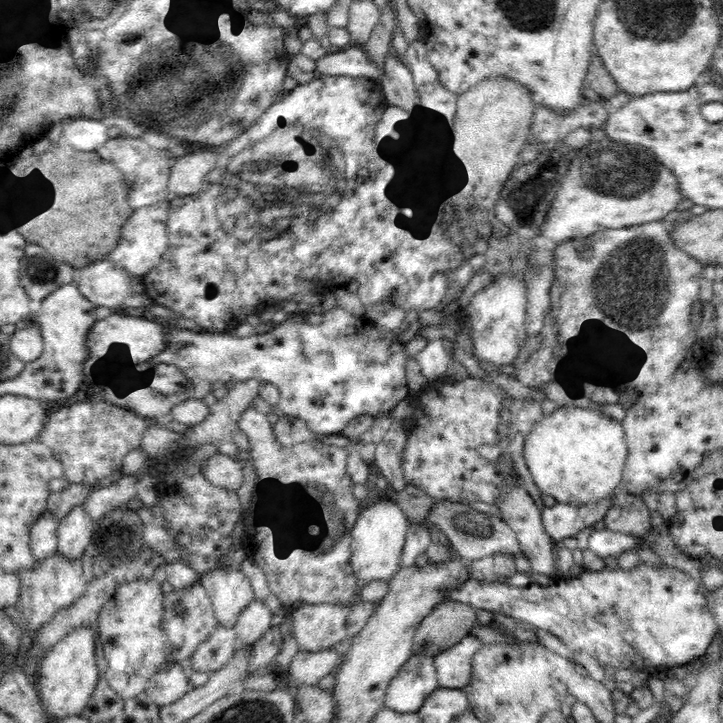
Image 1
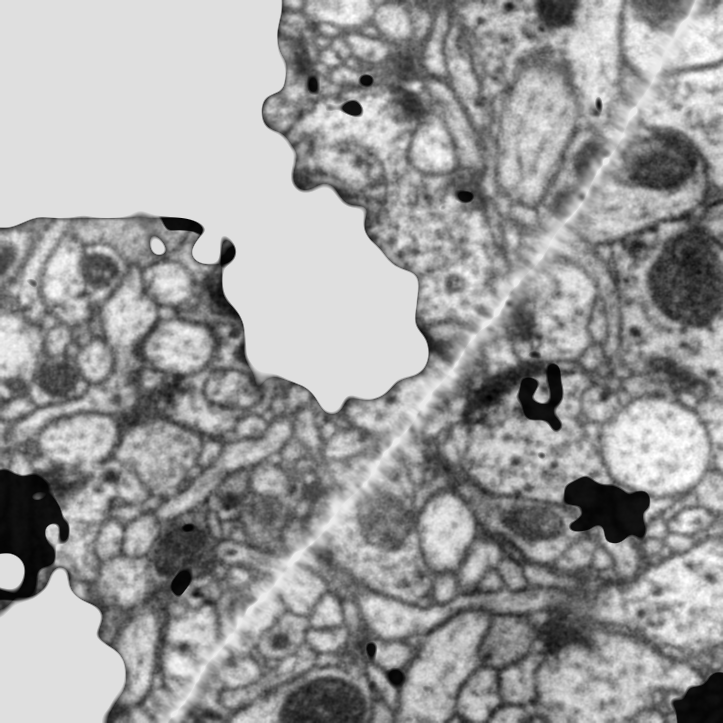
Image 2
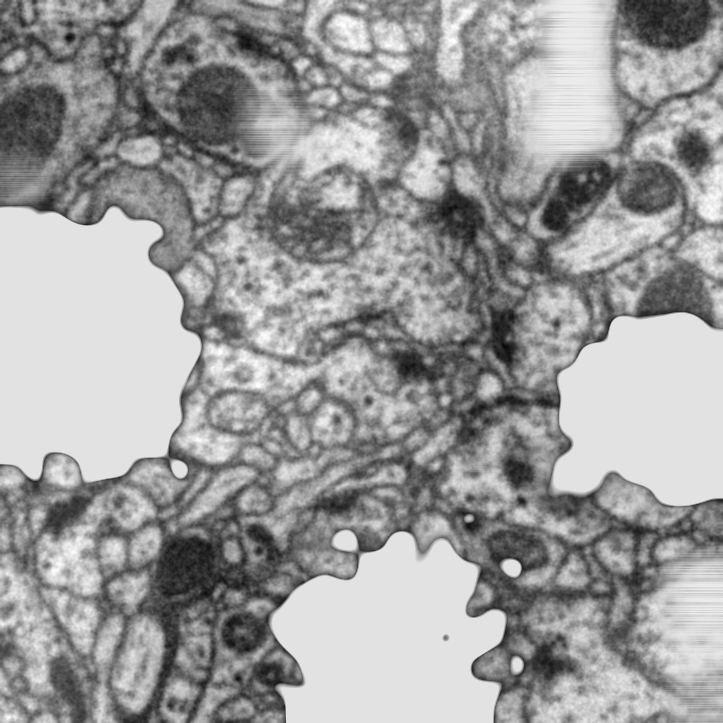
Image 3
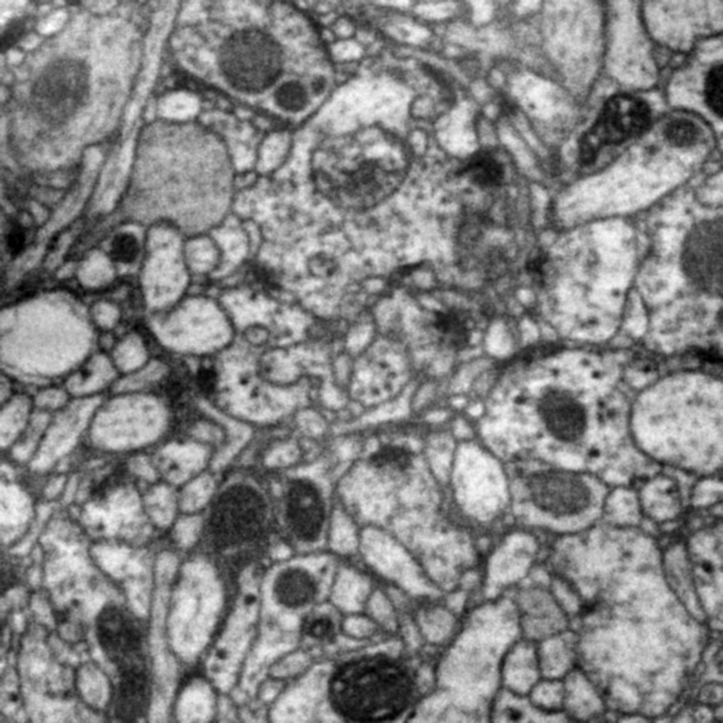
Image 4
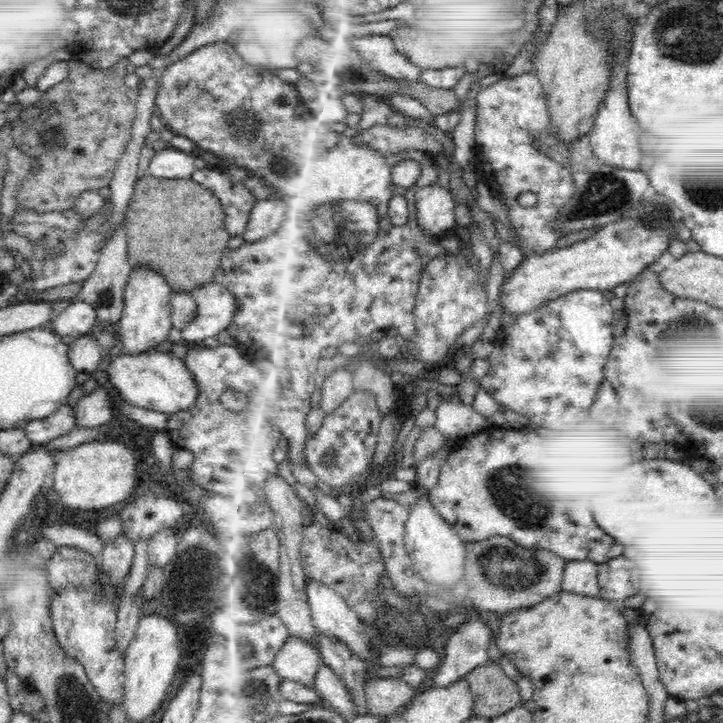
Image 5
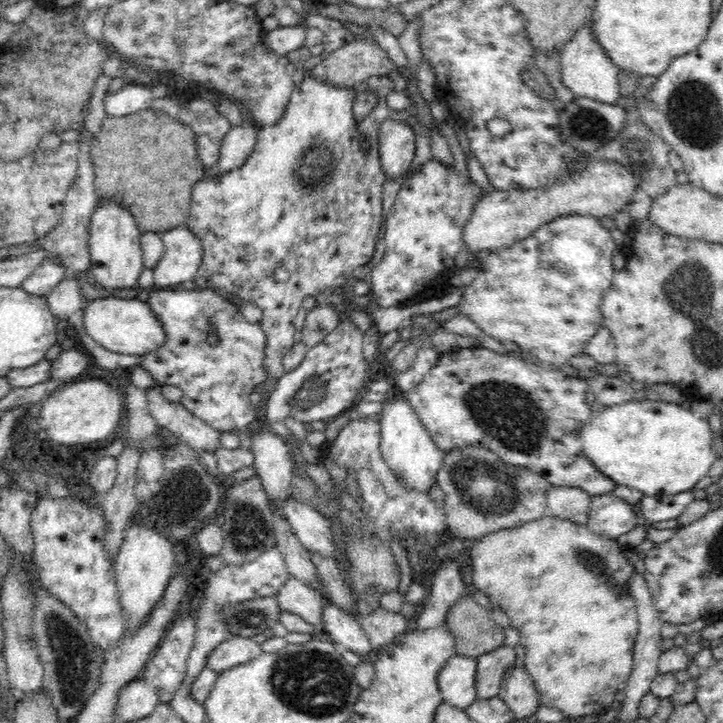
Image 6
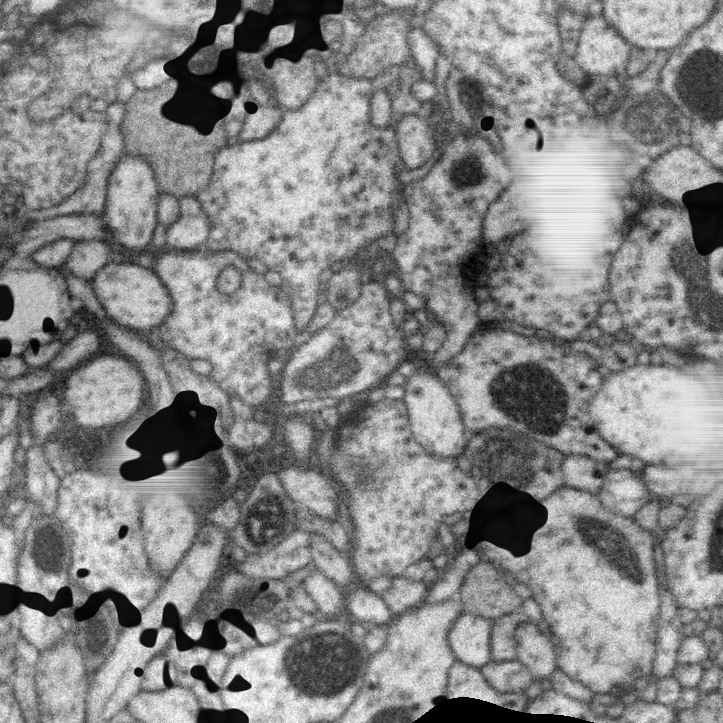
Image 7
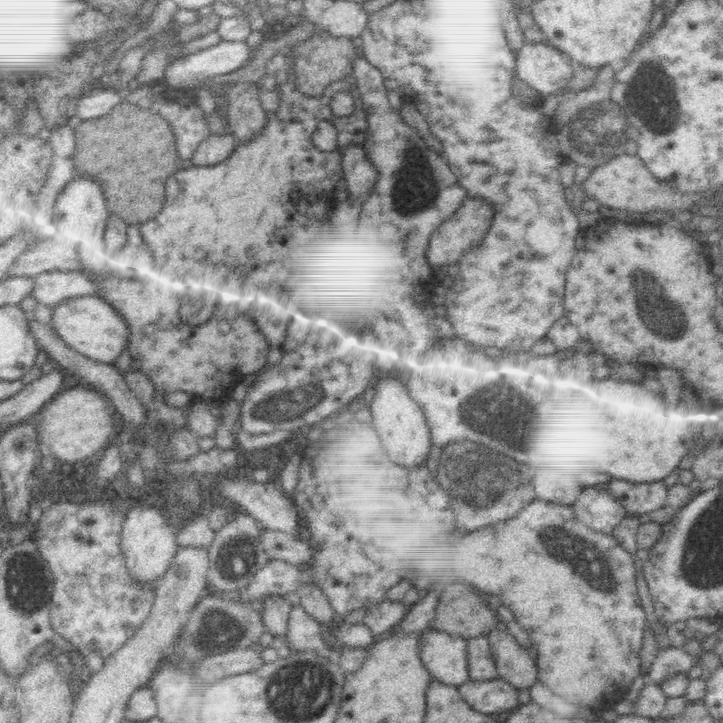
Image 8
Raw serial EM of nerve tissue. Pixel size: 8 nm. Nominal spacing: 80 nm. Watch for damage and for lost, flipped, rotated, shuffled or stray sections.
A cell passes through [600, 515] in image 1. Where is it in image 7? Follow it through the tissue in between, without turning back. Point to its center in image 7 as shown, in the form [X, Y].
[624, 491]

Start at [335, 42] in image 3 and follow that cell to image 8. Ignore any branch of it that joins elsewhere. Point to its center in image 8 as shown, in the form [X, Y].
[337, 16]

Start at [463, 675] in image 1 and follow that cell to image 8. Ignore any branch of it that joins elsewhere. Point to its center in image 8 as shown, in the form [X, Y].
[480, 662]

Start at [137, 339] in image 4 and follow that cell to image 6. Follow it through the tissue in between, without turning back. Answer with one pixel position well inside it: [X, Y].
[68, 367]

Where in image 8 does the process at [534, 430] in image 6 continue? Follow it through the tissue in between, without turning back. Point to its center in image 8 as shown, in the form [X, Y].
[471, 391]

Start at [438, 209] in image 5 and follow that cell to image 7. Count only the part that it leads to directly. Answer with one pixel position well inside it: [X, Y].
[416, 142]

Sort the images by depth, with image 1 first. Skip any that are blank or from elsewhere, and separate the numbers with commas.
1, 2, 3, 4, 5, 6, 7, 8

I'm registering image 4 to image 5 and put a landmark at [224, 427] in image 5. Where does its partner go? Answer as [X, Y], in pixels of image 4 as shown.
[251, 360]

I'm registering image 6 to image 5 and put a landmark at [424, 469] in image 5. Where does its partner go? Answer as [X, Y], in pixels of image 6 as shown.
[406, 388]

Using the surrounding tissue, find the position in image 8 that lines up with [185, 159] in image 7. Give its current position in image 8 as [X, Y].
[134, 189]

